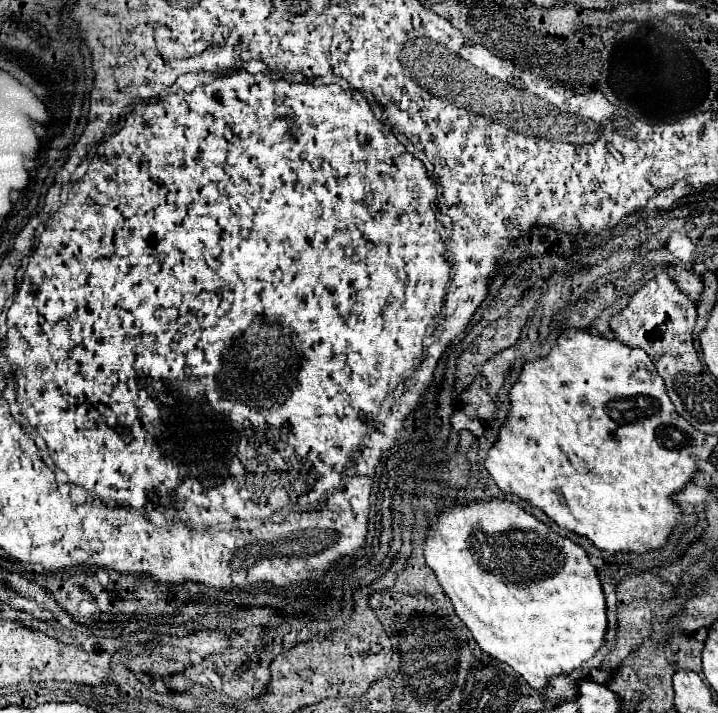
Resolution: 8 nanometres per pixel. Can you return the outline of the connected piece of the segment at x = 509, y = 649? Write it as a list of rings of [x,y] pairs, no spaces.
[[[507,500],[471,502],[469,506],[447,502],[447,506],[449,510],[431,524],[425,540],[425,560],[481,650],[495,660],[507,662],[539,692],[547,690],[551,678],[569,676],[571,670],[595,658],[605,644],[607,604],[587,552],[569,538],[555,534],[519,504]]]

